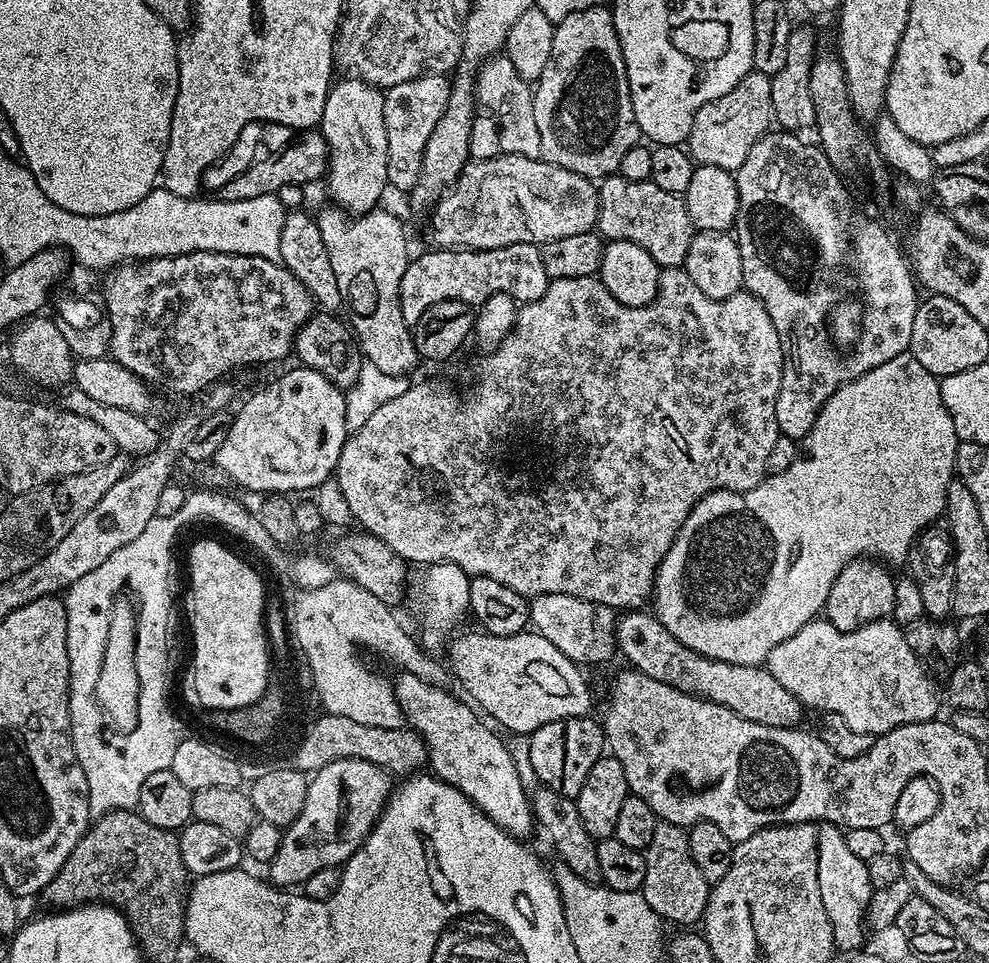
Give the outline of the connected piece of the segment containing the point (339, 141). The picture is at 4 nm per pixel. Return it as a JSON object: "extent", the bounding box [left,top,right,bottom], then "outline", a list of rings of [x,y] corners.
{"extent":[318,78,389,214],"outline":[[[347,78],[348,80],[337,79],[332,85],[332,89],[328,92],[326,98],[326,110],[322,114],[318,130],[326,138],[328,143],[328,171],[326,173],[326,181],[328,180],[328,192],[332,195],[331,203],[335,207],[343,210],[348,214],[367,214],[381,203],[380,200],[384,196],[384,188],[389,187],[388,183],[388,143],[386,142],[386,122],[384,121],[384,92],[377,88],[374,84],[368,84],[365,80],[359,78]]]}

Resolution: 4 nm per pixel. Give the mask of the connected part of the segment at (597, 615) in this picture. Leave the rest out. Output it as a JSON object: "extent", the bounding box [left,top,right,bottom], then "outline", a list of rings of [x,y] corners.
{"extent":[530,594,618,666],"outline":[[[542,594],[530,604],[530,624],[546,642],[554,642],[566,658],[578,666],[600,664],[608,660],[617,651],[616,622],[618,616],[613,609],[598,602],[586,602],[570,594]]]}

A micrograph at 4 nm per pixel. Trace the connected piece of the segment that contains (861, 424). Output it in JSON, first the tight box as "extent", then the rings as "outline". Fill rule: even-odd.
{"extent":[650,354,957,666],"outline":[[[910,354],[890,358],[890,362],[882,362],[882,366],[874,366],[874,370],[846,381],[834,390],[834,394],[830,394],[828,401],[820,408],[812,429],[803,438],[802,447],[790,470],[782,470],[782,474],[765,475],[764,481],[749,492],[711,492],[696,503],[694,510],[690,510],[670,550],[666,550],[662,562],[656,567],[656,583],[652,586],[650,597],[656,619],[667,632],[678,638],[678,642],[682,642],[682,646],[699,656],[742,666],[763,665],[770,650],[778,646],[778,642],[786,642],[786,638],[798,634],[802,626],[823,613],[830,586],[834,586],[834,578],[842,574],[850,561],[879,558],[888,566],[903,565],[907,561],[908,552],[912,549],[917,534],[922,529],[935,525],[939,521],[936,519],[944,516],[946,490],[956,470],[957,443],[954,422],[950,422],[950,414],[942,402],[940,380],[932,376],[930,370],[926,370],[926,366],[918,362],[918,358]]]}

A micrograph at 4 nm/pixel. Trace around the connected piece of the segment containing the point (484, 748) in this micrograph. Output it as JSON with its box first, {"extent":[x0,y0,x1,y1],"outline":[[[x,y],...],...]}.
{"extent":[394,671,534,838],"outline":[[[403,671],[400,678],[394,682],[396,690],[396,701],[404,711],[407,723],[415,728],[419,736],[423,736],[424,744],[428,748],[428,764],[431,771],[440,780],[445,780],[447,784],[452,784],[486,818],[490,818],[502,830],[506,830],[511,836],[517,838],[528,838],[532,828],[534,832],[534,804],[530,799],[527,789],[522,786],[522,778],[518,778],[518,769],[514,767],[514,758],[510,758],[510,750],[505,737],[499,731],[491,732],[478,717],[475,716],[471,703],[459,700],[456,696],[451,696],[446,692],[446,688],[438,684],[430,684],[420,676],[415,676],[411,672]]]}

